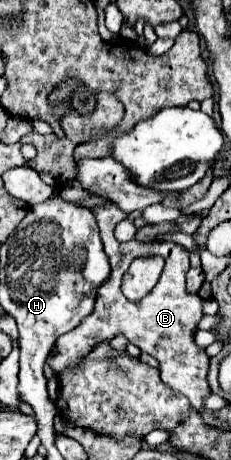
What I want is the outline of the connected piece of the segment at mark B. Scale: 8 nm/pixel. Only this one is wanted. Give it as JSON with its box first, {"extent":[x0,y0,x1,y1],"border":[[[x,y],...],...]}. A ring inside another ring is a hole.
{"extent":[48,203,210,411],"border":[[[104,203],[104,205],[92,207],[90,211],[96,217],[100,237],[104,243],[104,251],[112,265],[112,273],[110,273],[110,279],[98,289],[94,313],[90,317],[86,317],[76,329],[58,337],[58,341],[54,343],[56,355],[48,361],[50,369],[54,371],[54,375],[60,375],[62,371],[76,367],[86,357],[86,353],[90,353],[100,343],[110,343],[116,335],[126,335],[126,339],[130,343],[134,343],[140,351],[144,351],[160,361],[160,377],[164,379],[164,383],[172,389],[180,391],[182,395],[186,395],[196,411],[202,411],[202,401],[206,395],[210,395],[210,385],[204,379],[204,367],[208,367],[210,359],[204,353],[204,349],[200,349],[194,343],[196,323],[202,319],[202,299],[198,295],[186,293],[185,281],[186,273],[190,269],[190,253],[182,247],[176,247],[178,243],[170,243],[170,241],[164,241],[164,243],[140,243],[140,241],[120,243],[116,237],[112,237],[112,231],[114,231],[116,223],[124,219],[124,217],[116,219],[116,215],[122,215],[122,209],[118,209],[118,205],[114,205],[114,203]],[[128,245],[152,245],[152,247],[150,249],[128,249]],[[142,255],[144,257],[162,255],[166,259],[162,279],[150,291],[150,295],[146,295],[144,299],[128,301],[120,289],[122,275],[126,273],[126,267],[130,267],[130,257],[142,257]]]}

